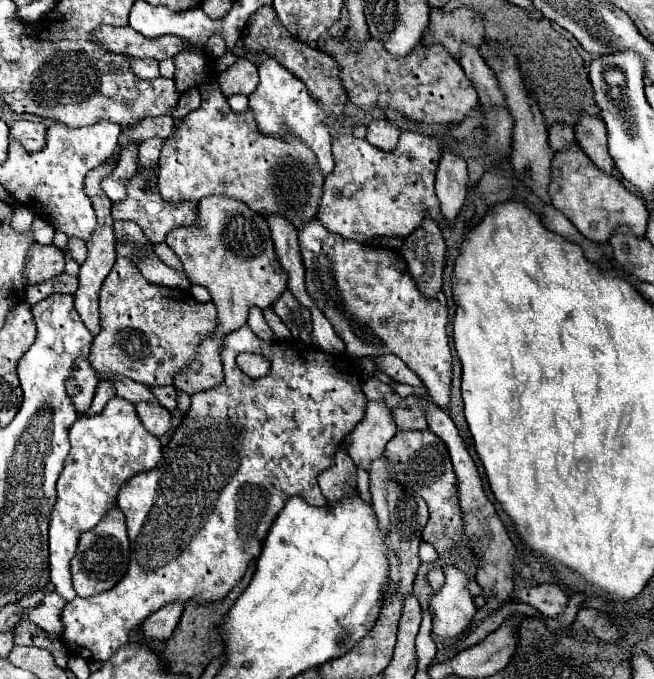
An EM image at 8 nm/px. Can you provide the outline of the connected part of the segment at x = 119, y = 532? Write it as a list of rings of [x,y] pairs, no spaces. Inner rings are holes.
[[[113,507],[113,511],[109,511],[109,515],[105,515],[105,519],[101,519],[97,527],[93,527],[93,531],[85,531],[79,539],[77,553],[71,559],[71,577],[77,595],[87,599],[91,595],[109,591],[125,575],[127,563],[129,563],[129,539],[127,539],[125,515],[121,513],[121,509]]]

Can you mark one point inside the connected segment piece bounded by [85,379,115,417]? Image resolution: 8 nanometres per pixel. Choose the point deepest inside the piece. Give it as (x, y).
(105, 391)

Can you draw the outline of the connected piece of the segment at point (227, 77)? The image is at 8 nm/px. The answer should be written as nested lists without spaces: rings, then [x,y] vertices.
[[[239,59],[235,65],[231,65],[227,71],[219,75],[219,87],[229,97],[233,93],[251,95],[259,83],[257,67],[249,59]]]

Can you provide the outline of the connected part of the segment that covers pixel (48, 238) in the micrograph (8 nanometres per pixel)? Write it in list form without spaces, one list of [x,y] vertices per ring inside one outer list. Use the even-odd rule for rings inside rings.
[[[37,217],[37,219],[33,221],[33,225],[31,225],[31,233],[33,233],[33,239],[35,239],[37,243],[51,245],[51,243],[53,243],[53,233],[55,233],[55,229],[53,229],[45,219]]]

